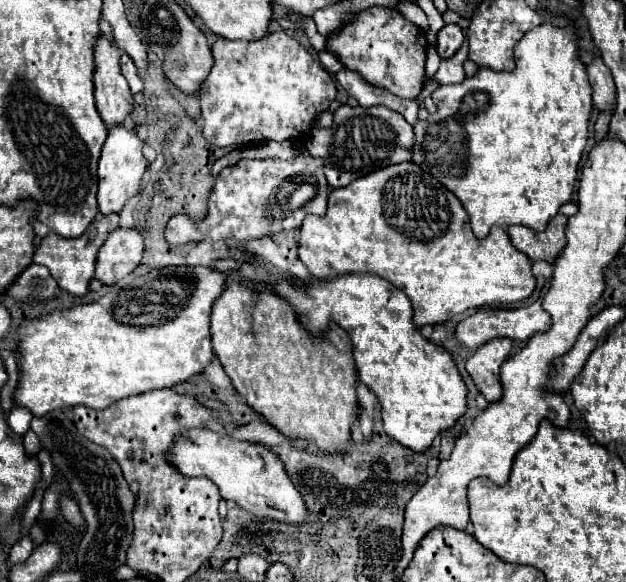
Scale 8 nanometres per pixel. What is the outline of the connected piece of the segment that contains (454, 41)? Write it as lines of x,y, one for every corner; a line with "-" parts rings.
445,24
437,34
437,54
441,60
451,58
463,44
463,32
455,24

